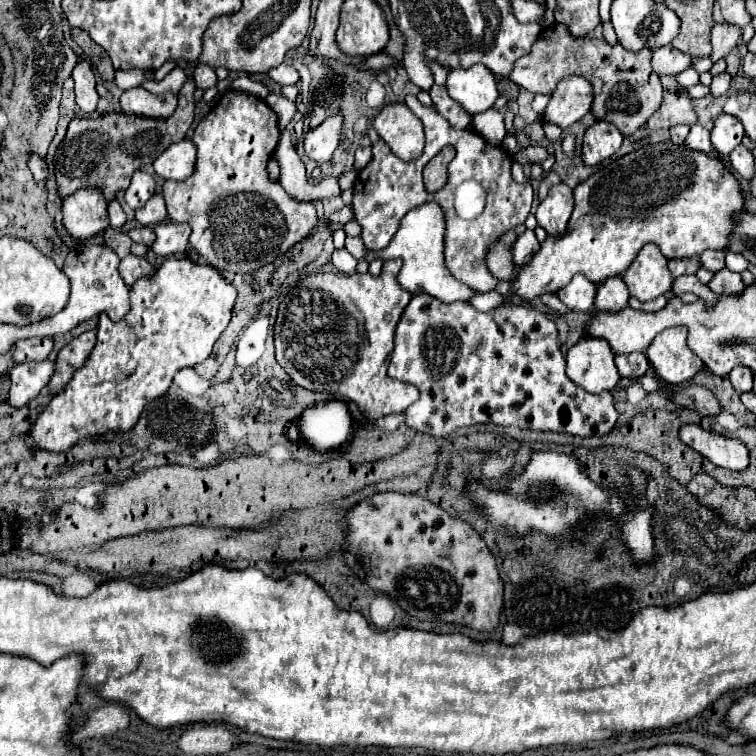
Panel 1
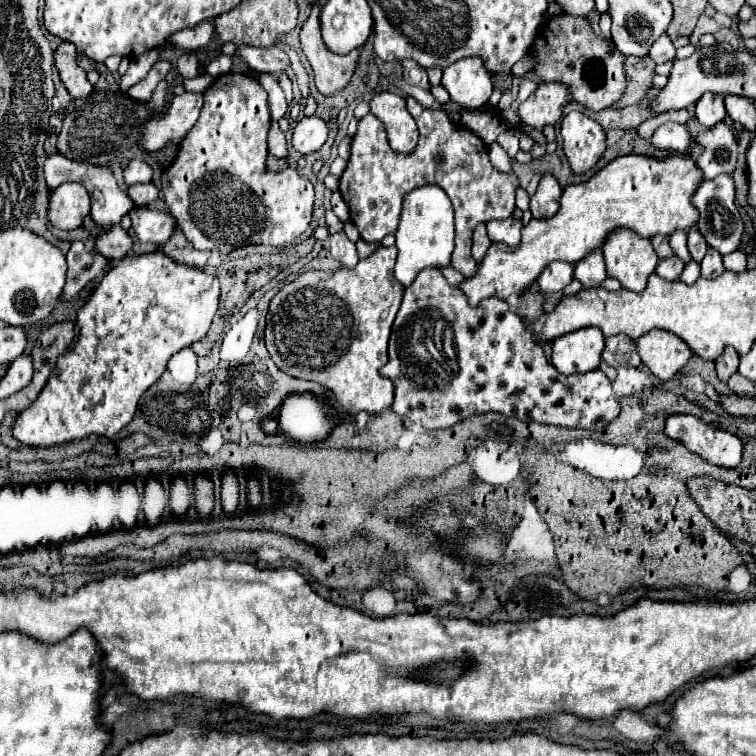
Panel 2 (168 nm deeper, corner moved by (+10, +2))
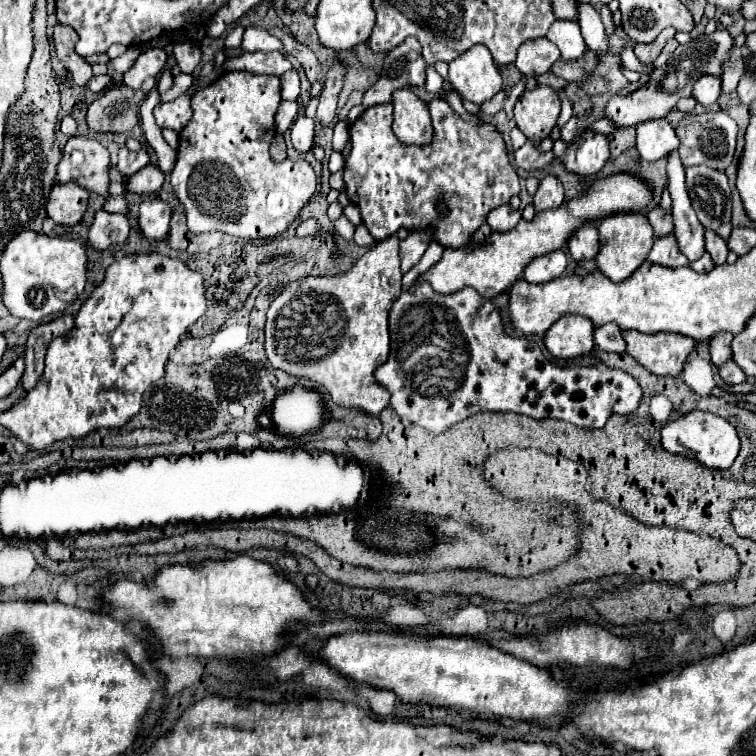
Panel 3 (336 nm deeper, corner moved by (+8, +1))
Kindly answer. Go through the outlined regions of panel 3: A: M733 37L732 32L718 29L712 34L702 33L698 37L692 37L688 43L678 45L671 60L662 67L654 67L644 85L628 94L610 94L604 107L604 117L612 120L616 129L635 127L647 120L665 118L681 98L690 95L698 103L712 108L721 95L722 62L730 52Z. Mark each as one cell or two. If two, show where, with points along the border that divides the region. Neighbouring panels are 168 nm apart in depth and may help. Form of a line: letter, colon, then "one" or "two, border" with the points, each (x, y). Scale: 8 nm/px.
A: two, border (720, 76), (702, 73), (693, 82), (692, 94)

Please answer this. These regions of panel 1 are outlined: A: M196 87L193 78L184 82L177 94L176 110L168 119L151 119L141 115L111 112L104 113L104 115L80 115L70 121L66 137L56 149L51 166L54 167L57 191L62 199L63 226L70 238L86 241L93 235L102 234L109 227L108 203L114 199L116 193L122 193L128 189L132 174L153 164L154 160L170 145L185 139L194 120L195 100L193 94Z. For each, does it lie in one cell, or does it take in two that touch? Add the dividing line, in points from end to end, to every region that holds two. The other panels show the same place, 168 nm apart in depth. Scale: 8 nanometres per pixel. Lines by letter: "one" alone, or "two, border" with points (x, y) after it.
A: two, border (61, 198), (80, 188), (92, 187), (100, 191), (108, 202)

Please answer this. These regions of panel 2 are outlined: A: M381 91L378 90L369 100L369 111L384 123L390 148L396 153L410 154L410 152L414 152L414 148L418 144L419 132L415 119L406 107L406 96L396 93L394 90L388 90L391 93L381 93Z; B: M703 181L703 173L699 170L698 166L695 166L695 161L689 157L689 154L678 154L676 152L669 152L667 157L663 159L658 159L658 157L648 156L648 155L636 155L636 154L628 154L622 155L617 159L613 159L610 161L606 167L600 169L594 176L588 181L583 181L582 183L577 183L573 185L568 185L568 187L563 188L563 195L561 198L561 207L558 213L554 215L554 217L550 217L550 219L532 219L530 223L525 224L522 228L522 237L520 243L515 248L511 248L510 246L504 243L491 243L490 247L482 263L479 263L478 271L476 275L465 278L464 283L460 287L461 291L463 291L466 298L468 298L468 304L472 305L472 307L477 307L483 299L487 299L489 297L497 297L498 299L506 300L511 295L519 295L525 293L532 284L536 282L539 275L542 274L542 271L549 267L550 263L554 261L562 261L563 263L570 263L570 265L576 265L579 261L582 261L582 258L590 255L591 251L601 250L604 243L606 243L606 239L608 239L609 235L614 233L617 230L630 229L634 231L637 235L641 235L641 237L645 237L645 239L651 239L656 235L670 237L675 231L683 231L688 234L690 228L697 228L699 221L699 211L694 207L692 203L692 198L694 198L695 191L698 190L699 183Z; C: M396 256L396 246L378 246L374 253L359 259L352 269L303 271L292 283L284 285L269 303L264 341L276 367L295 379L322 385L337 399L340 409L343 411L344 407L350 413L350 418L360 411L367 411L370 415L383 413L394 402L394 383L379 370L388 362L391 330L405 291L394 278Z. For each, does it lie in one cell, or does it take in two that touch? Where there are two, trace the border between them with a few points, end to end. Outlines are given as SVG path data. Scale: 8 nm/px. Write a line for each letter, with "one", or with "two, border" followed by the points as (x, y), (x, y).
A: one
B: one
C: one

